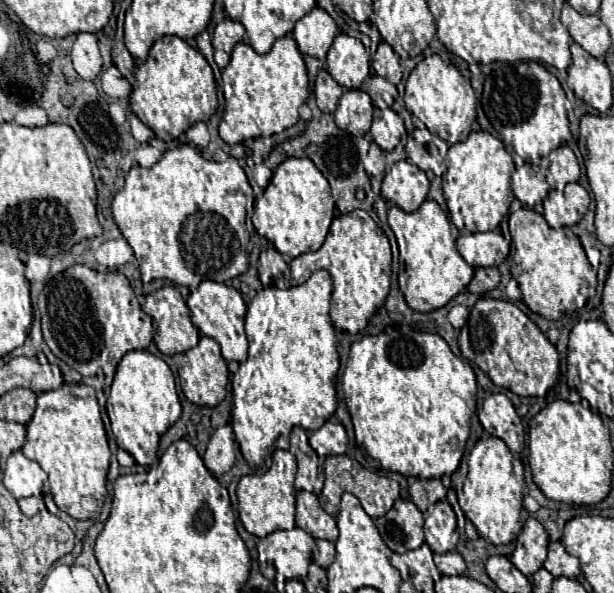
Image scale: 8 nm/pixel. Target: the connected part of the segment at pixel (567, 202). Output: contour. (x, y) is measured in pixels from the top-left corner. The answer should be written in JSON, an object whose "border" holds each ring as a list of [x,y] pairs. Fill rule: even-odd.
{"border":[[[569,184],[565,186],[563,192],[551,190],[549,196],[543,202],[545,206],[545,220],[551,228],[561,228],[561,226],[573,226],[577,224],[589,206],[589,194],[583,186],[579,184]]]}

